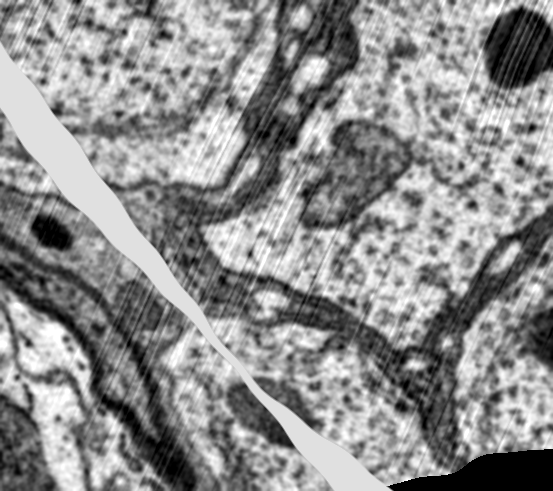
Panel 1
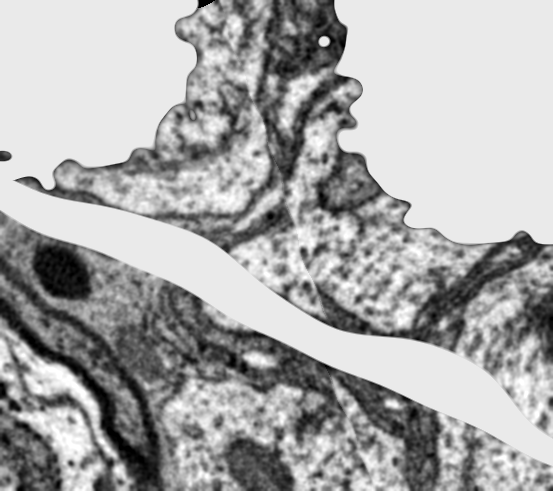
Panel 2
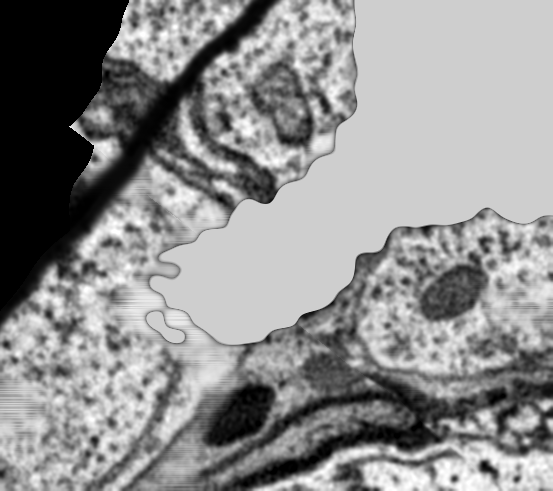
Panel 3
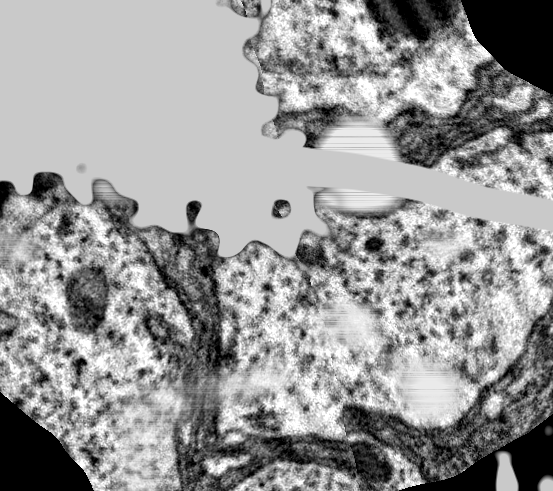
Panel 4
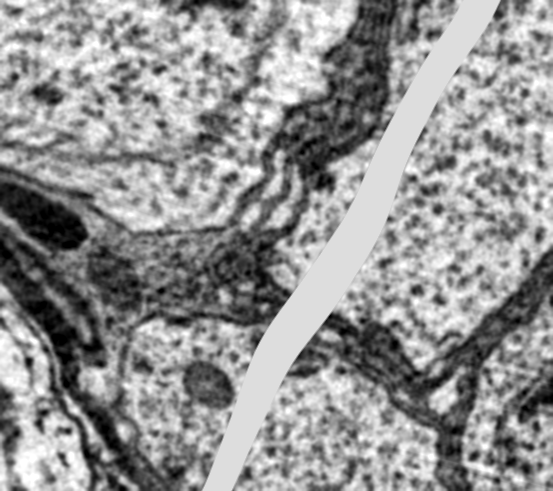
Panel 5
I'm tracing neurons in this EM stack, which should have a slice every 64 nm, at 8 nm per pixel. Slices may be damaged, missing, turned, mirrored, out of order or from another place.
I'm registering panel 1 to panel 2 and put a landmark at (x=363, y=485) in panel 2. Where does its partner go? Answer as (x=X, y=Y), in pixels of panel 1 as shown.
(x=374, y=405)

